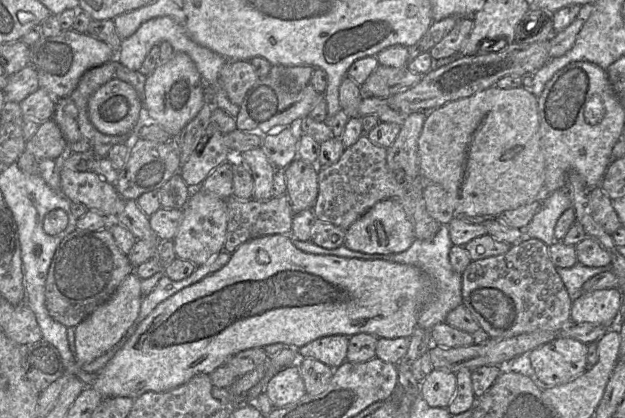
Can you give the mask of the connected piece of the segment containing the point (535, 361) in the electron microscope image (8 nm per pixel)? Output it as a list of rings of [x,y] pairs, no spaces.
[[[557,337],[527,355],[534,376],[554,387],[566,384],[587,370],[588,345],[578,340]]]

